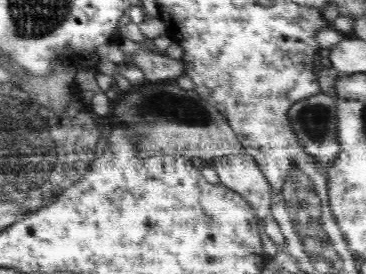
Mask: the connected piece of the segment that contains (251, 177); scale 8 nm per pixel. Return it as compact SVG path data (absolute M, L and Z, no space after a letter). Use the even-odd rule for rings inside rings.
M229 154L211 161L220 182L230 190L241 194L253 208L253 214L261 219L257 225L261 244L265 254L274 257L277 247L273 240L265 233L264 219L269 216L272 204L272 193L269 180L261 172L255 158L249 154Z

